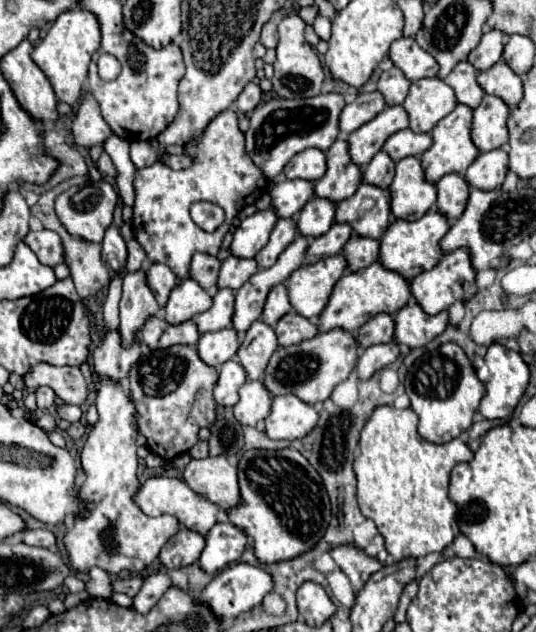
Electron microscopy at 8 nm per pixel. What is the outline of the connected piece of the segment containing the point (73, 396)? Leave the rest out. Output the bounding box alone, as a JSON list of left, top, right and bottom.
[24,362,88,404]

